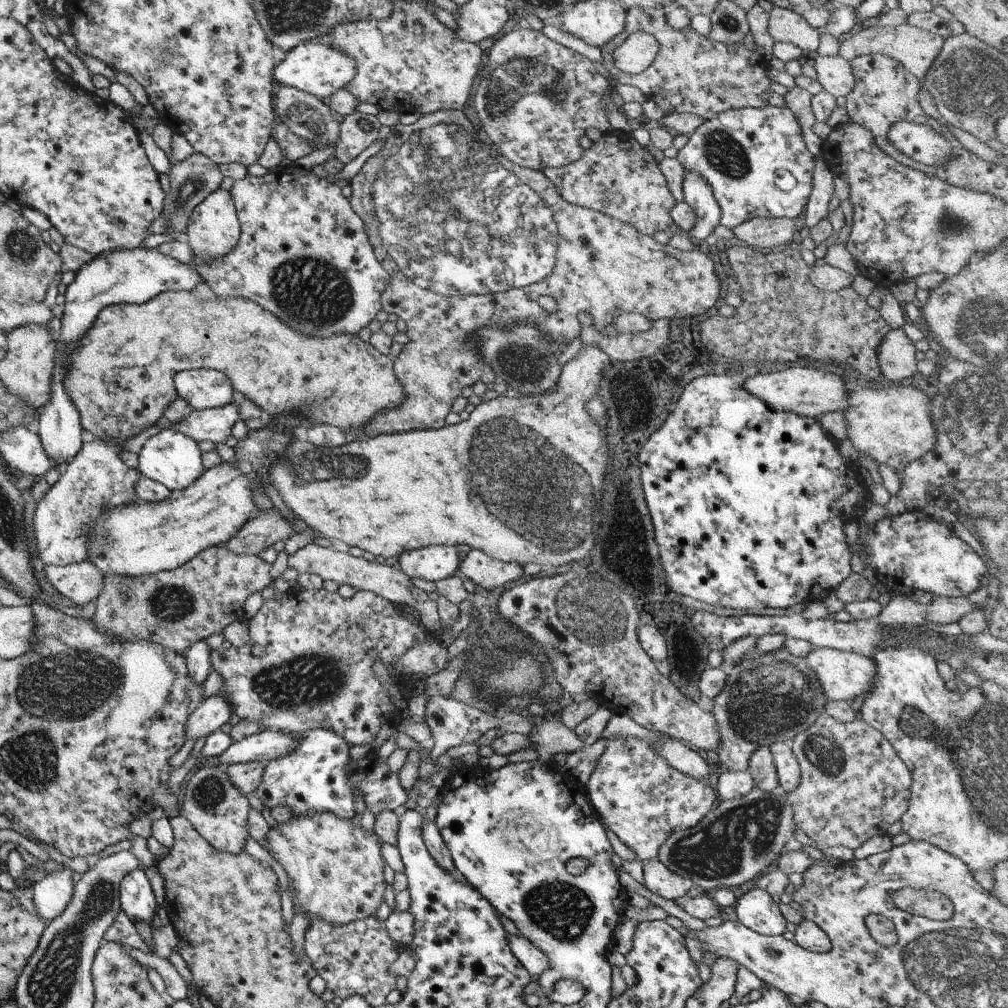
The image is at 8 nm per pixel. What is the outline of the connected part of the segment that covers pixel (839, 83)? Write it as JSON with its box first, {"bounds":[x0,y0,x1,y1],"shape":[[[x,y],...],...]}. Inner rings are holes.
{"bounds":[812,55,854,98],"shape":[[[815,55],[812,67],[816,73],[816,80],[834,98],[845,96],[854,83],[850,62],[841,56]]]}

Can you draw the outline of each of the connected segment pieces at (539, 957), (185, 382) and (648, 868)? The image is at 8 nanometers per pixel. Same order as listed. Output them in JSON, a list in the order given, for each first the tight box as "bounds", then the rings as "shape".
[{"bounds":[507,934,549,978],"shape":[[[507,934],[507,946],[531,978],[533,976],[537,978],[539,974],[545,973],[549,968],[549,958],[541,950],[537,950],[526,938],[523,938],[521,934]]]},{"bounds":[171,369,233,410],"shape":[[[195,369],[177,372],[171,380],[175,394],[191,408],[205,410],[232,402],[233,388],[229,378],[220,371]]]},{"bounds":[641,858,694,901],"shape":[[[657,858],[645,860],[641,862],[641,866],[643,886],[661,898],[675,901],[676,898],[683,896],[691,886],[694,886],[689,878],[677,876],[671,870],[667,870]]]}]

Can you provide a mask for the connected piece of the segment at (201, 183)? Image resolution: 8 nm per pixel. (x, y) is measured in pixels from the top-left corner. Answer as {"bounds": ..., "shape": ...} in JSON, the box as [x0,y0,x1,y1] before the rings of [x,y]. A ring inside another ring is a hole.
{"bounds":[160,152,223,235],"shape":[[[193,152],[185,160],[170,165],[168,179],[169,192],[163,198],[163,210],[160,214],[167,220],[167,228],[164,232],[167,232],[167,234],[180,232],[183,235],[187,222],[189,222],[189,216],[191,216],[195,206],[201,204],[211,192],[219,189],[223,176],[219,172],[218,165],[211,162],[207,156],[203,156],[201,152]]]}

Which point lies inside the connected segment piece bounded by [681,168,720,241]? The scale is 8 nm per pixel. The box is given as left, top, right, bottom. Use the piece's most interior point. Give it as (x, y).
(696, 192)

